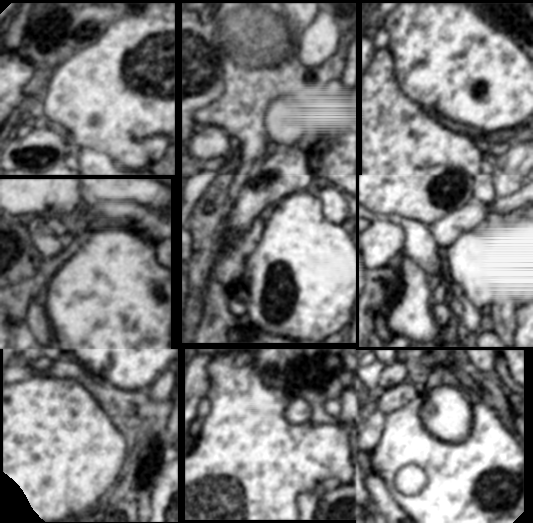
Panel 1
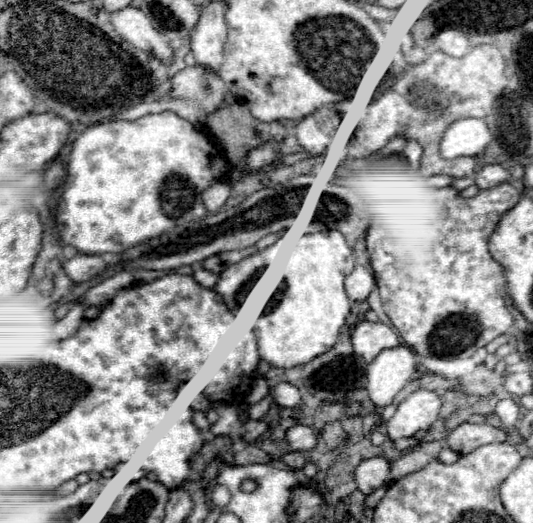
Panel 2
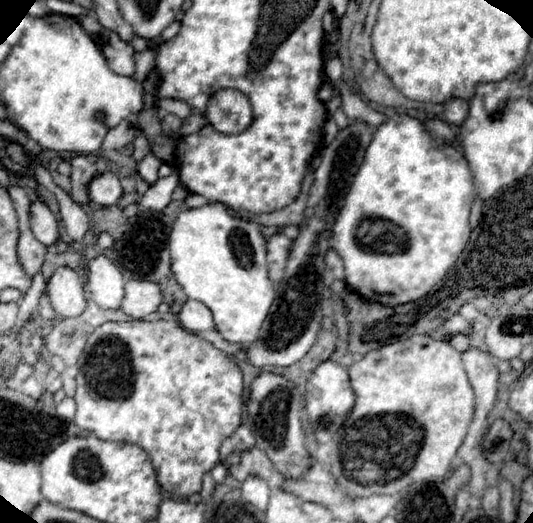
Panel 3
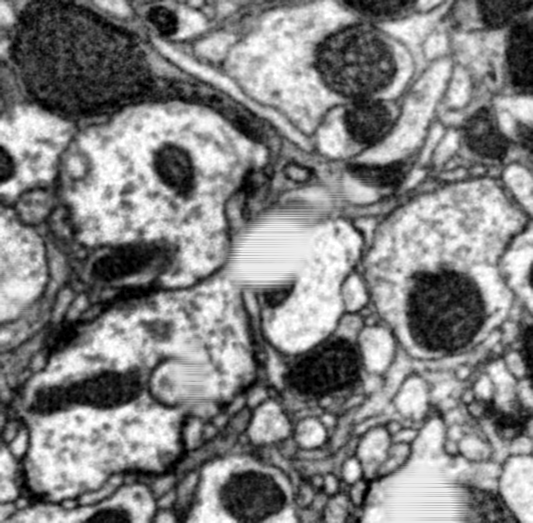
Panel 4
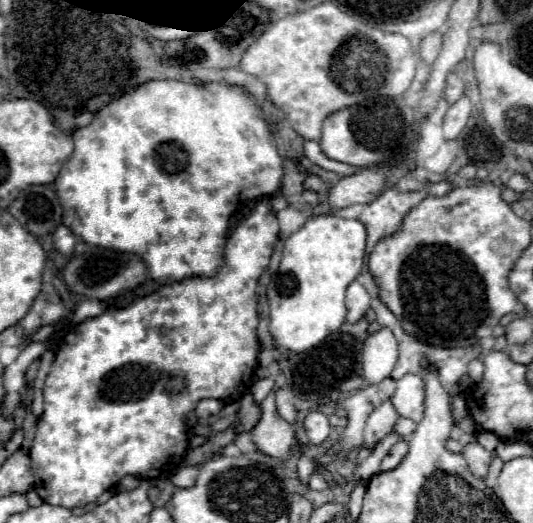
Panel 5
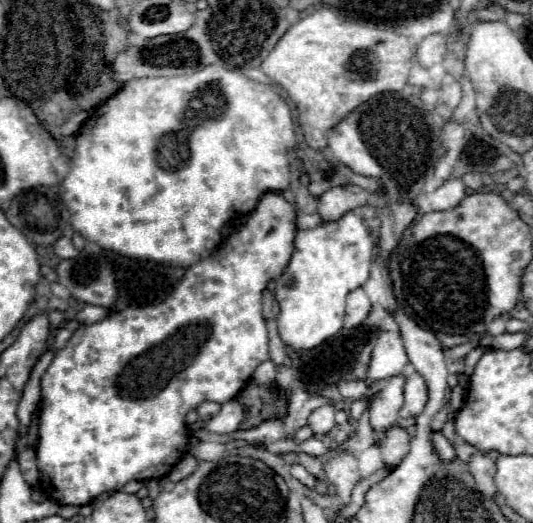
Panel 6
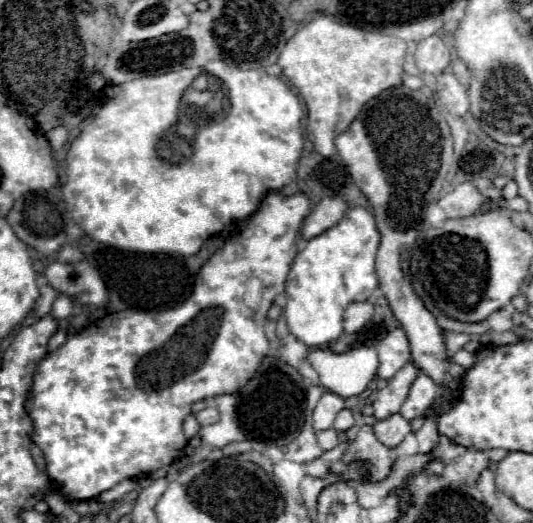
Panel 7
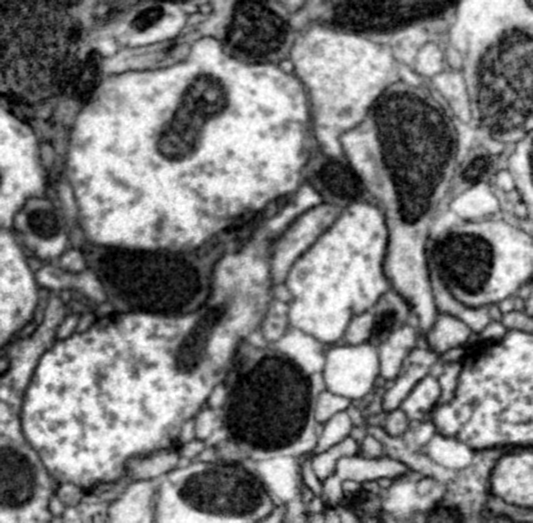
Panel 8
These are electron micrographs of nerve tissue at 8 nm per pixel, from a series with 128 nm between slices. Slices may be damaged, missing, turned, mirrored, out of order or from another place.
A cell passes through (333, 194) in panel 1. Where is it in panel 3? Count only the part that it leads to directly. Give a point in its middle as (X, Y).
(194, 316)

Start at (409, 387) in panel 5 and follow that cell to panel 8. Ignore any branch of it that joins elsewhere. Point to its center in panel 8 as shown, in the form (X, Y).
(425, 397)

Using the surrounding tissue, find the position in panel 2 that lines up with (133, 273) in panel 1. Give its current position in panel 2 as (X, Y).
(168, 176)

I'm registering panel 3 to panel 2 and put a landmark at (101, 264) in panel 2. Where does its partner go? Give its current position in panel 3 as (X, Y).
(355, 131)

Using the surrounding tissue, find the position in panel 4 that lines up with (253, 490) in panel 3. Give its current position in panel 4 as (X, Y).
(458, 136)

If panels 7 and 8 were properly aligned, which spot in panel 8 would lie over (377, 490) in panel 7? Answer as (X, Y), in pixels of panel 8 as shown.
(377, 490)

